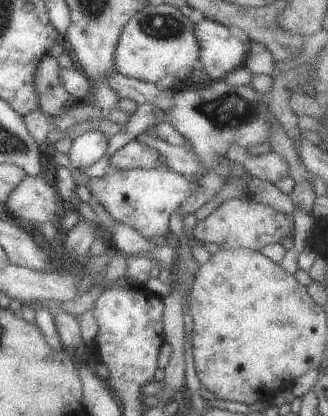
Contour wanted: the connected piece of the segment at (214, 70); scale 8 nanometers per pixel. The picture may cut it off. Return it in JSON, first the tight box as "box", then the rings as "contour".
{"box":[194,17,250,81],"contour":[[[207,17],[194,26],[194,33],[202,70],[213,81],[221,80],[228,72],[243,66],[250,52],[249,45],[235,37],[227,25]]]}

